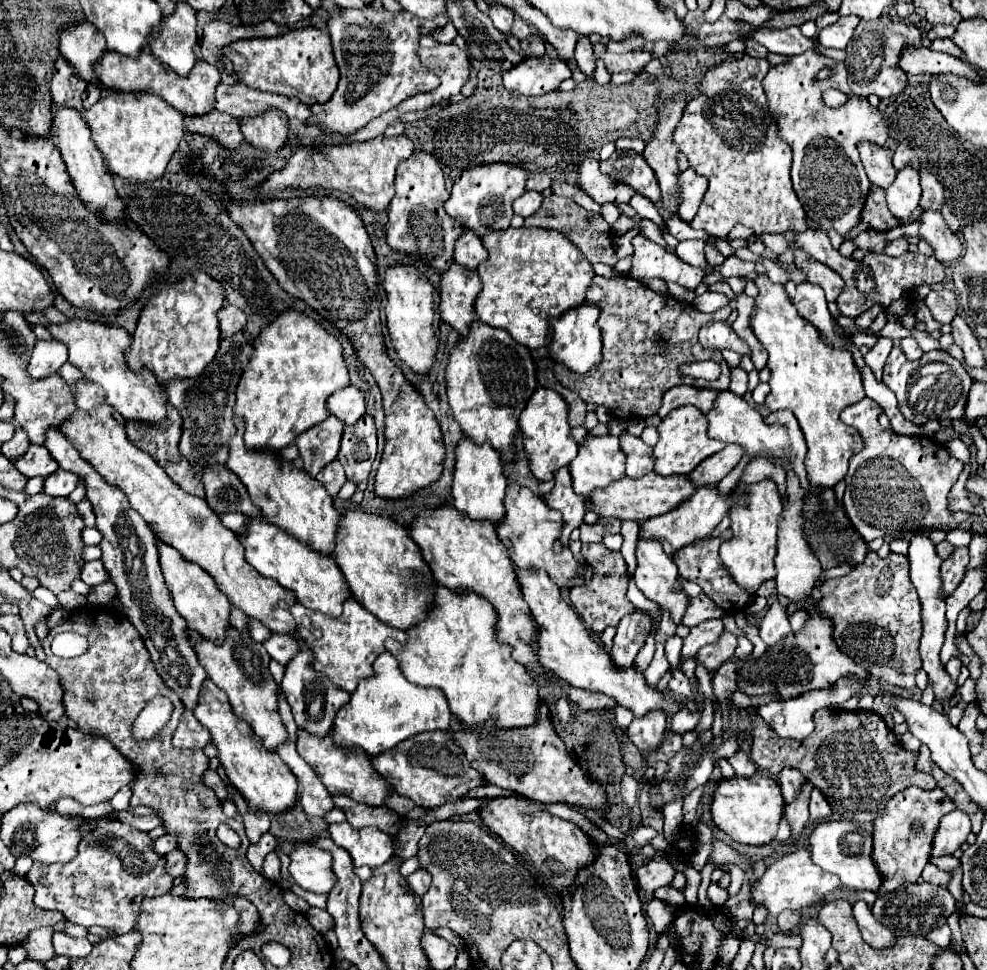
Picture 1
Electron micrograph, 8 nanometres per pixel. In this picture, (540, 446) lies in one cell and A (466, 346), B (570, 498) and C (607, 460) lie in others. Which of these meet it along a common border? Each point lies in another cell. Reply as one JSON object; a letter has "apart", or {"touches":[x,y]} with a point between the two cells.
{"A":{"touches":[524,408]},"B":{"touches":[559,468]},"C":{"touches":[575,456]}}

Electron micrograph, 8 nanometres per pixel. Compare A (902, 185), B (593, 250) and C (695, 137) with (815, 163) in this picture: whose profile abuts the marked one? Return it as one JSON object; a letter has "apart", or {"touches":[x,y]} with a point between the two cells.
{"A":"apart","B":"apart","C":{"touches":[784,142]}}

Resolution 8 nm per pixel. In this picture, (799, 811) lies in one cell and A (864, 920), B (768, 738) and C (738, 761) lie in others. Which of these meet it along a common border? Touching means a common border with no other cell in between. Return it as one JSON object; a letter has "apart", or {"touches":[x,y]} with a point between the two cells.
{"A":"apart","B":{"touches":[810,782]},"C":"apart"}

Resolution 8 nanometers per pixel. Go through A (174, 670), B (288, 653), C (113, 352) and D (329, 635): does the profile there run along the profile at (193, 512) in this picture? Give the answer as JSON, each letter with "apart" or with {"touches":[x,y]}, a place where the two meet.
{"A":{"touches":[111,484]},"B":{"touches":[288,633]},"C":{"touches":[105,398]},"D":{"touches":[294,620]}}

